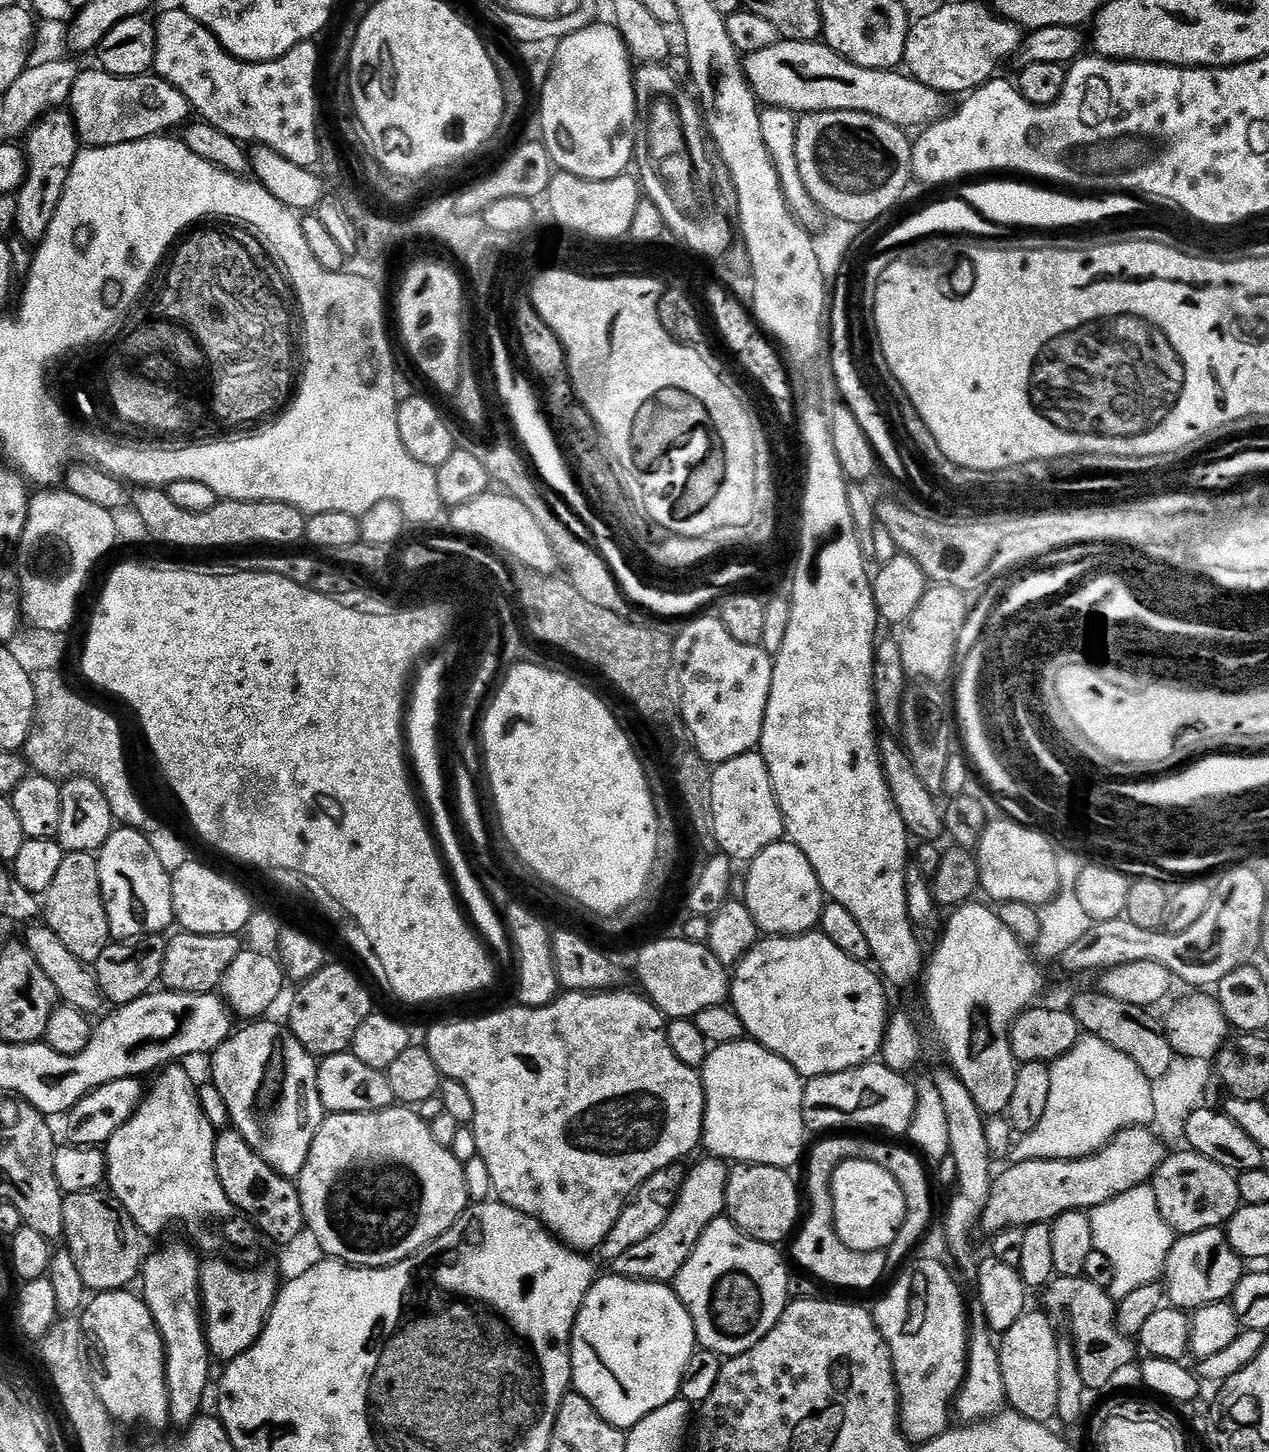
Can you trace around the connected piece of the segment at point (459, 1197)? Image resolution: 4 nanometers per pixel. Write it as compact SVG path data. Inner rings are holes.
M393 1106L377 1112L355 1112L354 1114L337 1112L325 1119L316 1132L314 1142L310 1146L310 1154L306 1158L306 1166L300 1171L298 1177L300 1201L307 1231L309 1233L312 1231L316 1235L316 1240L320 1243L325 1257L342 1260L357 1268L385 1268L414 1254L422 1246L426 1246L431 1240L438 1238L454 1226L456 1219L462 1215L470 1203L467 1180L464 1177L464 1164L454 1156L451 1147L445 1141L443 1144L432 1133L432 1128L433 1125L429 1121L423 1120L416 1110L408 1106Z

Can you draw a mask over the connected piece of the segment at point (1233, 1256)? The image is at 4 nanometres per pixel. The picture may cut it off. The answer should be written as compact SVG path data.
M1217 1227L1180 1236L1173 1243L1172 1255L1164 1263L1162 1280L1166 1285L1166 1296L1171 1307L1195 1310L1203 1304L1227 1301L1245 1275L1245 1261L1231 1248L1225 1233Z

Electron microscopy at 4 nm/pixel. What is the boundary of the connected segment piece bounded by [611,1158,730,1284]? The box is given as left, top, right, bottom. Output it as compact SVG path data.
M705 1158L687 1169L687 1176L679 1196L664 1220L655 1225L649 1236L633 1242L612 1260L611 1271L627 1280L651 1280L653 1284L668 1284L686 1266L700 1236L710 1222L721 1219L727 1202L729 1165L723 1160Z

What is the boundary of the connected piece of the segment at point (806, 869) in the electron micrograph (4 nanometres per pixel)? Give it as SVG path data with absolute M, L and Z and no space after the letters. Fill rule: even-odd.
M777 842L766 850L762 850L747 865L748 881L744 884L742 899L747 904L754 922L761 933L768 936L798 936L802 932L811 932L819 925L820 914L824 909L826 897L822 886L818 882L818 874L814 874L814 866L798 850L798 846L791 842Z

